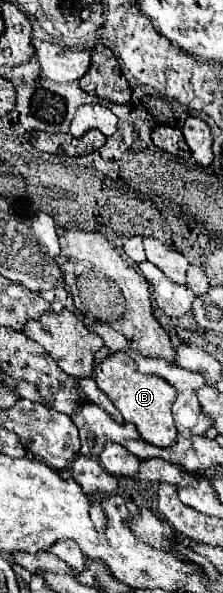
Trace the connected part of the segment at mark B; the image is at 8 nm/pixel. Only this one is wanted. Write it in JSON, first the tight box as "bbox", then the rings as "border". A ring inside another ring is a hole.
{"bbox":[95,353,177,447],"border":[[[113,353],[107,359],[103,359],[99,365],[95,365],[95,381],[101,391],[107,393],[107,397],[115,403],[115,407],[121,411],[125,421],[133,423],[141,437],[155,445],[155,447],[171,447],[177,439],[177,429],[173,423],[171,407],[175,403],[175,387],[171,387],[163,377],[159,375],[143,375],[137,371],[135,361],[127,353]]]}

